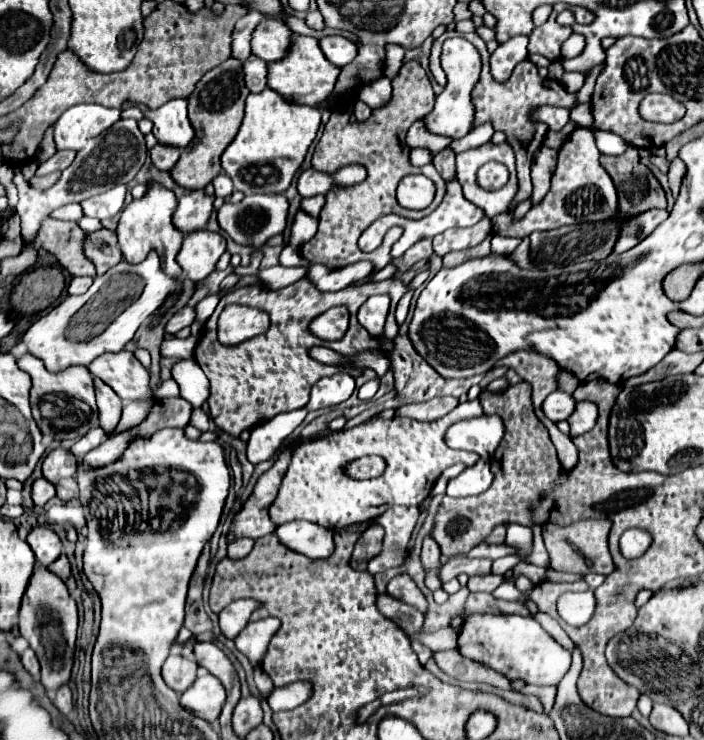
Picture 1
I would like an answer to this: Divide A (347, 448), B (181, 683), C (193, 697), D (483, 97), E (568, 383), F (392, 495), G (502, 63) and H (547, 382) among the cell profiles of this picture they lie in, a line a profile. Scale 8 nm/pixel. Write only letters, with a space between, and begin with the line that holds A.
A F
B
C
D
E
G
H

